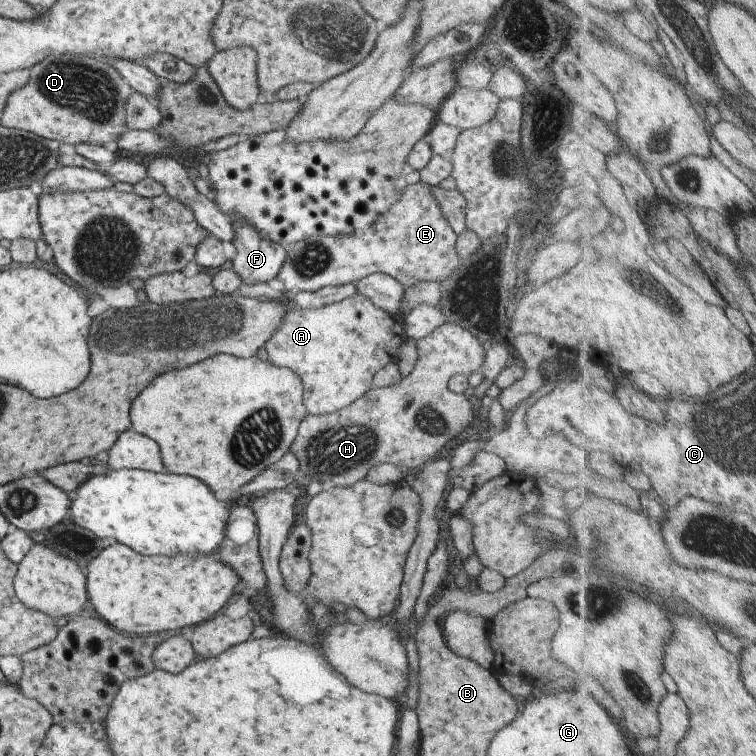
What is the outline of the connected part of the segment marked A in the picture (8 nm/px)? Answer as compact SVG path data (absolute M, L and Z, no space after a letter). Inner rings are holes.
M359 294L316 309L303 310L289 304L288 313L280 327L263 344L265 360L276 367L285 367L299 377L302 384L302 403L309 415L332 413L351 404L371 389L371 378L386 364L395 362L403 342L400 320L371 304Z

